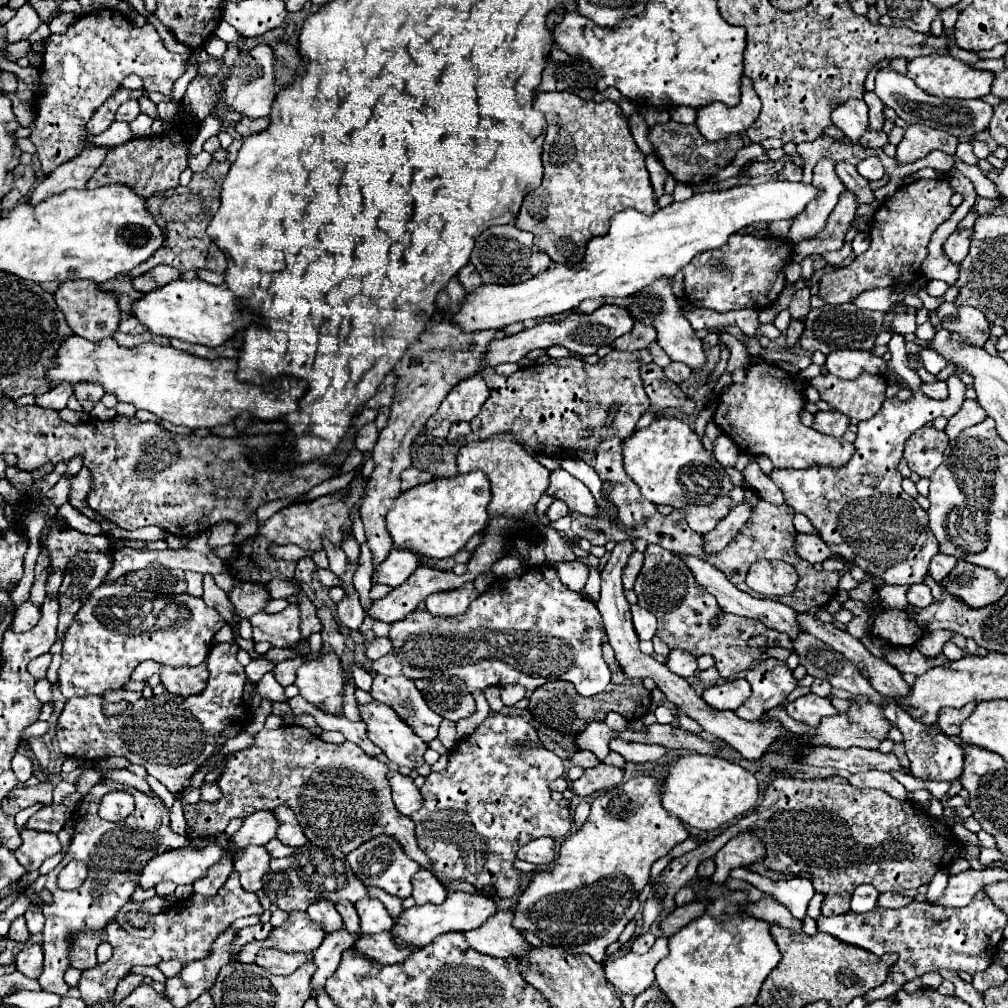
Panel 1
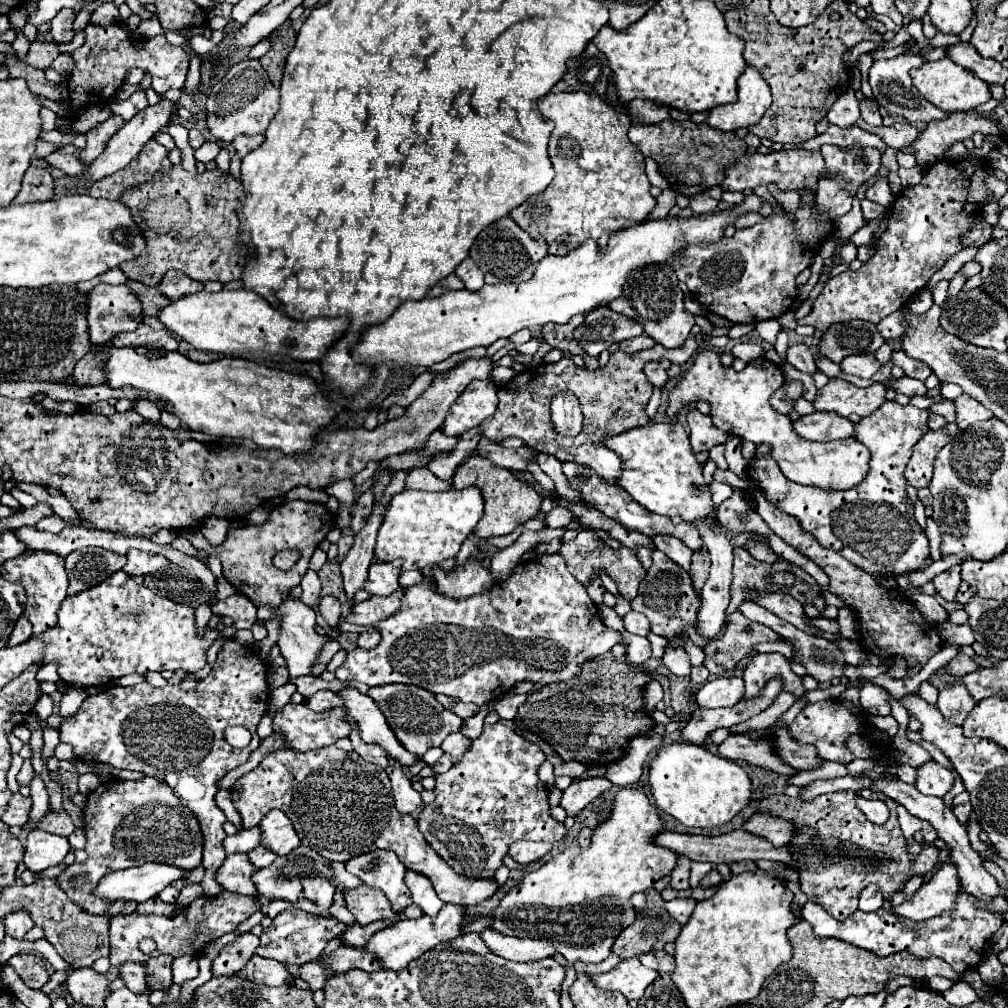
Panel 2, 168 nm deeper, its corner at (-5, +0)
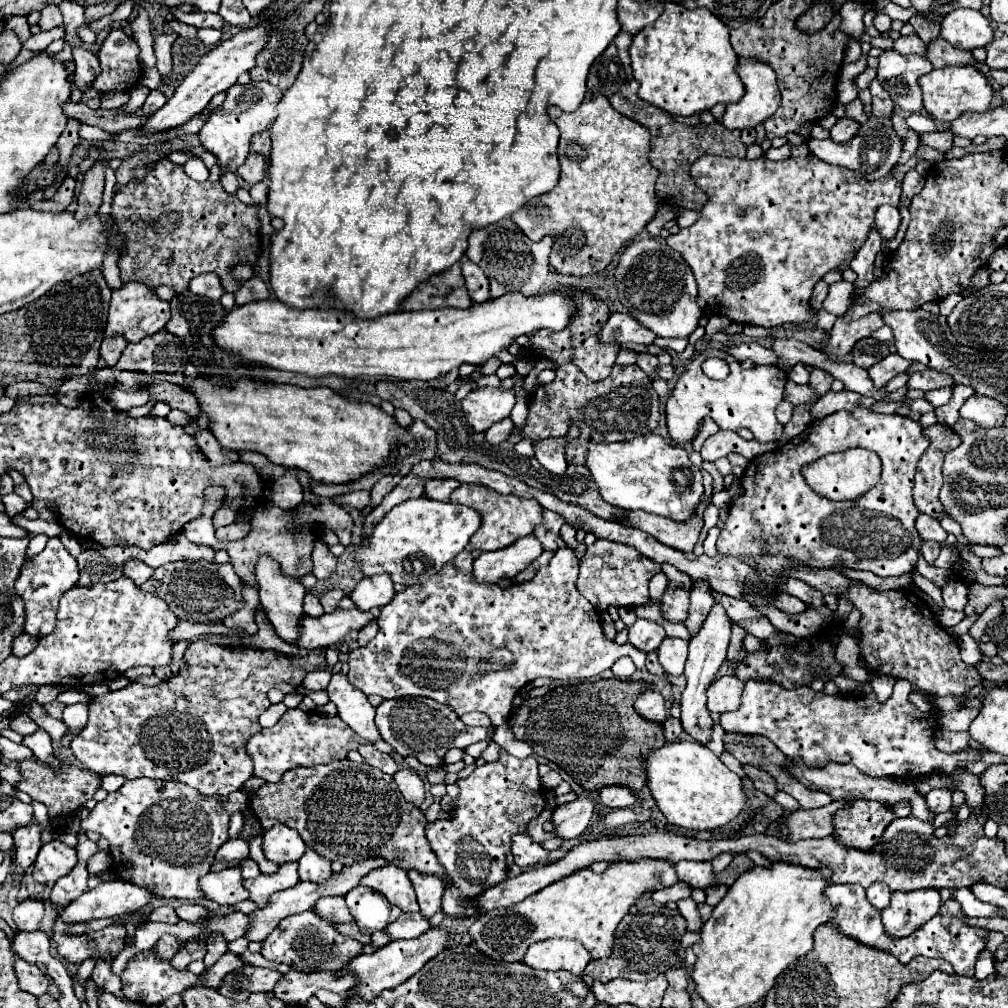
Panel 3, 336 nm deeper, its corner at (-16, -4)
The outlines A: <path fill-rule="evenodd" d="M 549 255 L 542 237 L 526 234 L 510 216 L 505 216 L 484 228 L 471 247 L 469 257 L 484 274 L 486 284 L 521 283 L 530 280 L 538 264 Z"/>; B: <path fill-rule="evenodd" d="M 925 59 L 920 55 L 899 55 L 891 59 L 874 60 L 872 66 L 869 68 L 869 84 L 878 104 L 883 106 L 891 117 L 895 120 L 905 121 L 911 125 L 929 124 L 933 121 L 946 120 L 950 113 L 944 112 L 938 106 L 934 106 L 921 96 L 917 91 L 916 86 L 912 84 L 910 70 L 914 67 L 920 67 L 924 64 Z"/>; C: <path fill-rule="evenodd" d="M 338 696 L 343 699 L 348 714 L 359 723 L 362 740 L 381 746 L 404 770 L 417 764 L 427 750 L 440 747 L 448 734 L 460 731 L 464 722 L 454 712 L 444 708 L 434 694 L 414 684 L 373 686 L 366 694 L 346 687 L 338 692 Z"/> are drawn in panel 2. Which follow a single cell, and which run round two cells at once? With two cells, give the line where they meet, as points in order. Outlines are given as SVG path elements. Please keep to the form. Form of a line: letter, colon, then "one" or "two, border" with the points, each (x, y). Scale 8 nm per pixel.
A: one
B: one
C: two, border (366, 694), (376, 702), (397, 739), (413, 754), (421, 757)

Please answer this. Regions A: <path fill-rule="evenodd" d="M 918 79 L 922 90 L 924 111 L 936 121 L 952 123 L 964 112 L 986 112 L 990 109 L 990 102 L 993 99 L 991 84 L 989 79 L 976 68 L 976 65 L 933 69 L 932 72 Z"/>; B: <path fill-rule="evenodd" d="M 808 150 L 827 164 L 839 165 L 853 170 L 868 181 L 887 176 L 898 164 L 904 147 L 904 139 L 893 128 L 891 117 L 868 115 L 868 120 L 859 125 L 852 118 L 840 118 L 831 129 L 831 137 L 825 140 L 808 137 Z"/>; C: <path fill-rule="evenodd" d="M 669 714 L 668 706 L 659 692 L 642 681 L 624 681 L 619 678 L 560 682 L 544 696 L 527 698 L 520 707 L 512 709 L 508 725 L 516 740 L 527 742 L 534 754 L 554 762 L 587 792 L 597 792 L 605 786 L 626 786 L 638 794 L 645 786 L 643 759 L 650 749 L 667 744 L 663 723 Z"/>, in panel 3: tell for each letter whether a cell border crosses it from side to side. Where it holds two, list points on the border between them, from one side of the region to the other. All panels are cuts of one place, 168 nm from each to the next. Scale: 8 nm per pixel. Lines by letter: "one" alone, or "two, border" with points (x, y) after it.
A: one
B: two, border (859, 125), (855, 134), (846, 141), (837, 142), (831, 136)
C: two, border (649, 687), (634, 701), (633, 707), (644, 718), (662, 724)

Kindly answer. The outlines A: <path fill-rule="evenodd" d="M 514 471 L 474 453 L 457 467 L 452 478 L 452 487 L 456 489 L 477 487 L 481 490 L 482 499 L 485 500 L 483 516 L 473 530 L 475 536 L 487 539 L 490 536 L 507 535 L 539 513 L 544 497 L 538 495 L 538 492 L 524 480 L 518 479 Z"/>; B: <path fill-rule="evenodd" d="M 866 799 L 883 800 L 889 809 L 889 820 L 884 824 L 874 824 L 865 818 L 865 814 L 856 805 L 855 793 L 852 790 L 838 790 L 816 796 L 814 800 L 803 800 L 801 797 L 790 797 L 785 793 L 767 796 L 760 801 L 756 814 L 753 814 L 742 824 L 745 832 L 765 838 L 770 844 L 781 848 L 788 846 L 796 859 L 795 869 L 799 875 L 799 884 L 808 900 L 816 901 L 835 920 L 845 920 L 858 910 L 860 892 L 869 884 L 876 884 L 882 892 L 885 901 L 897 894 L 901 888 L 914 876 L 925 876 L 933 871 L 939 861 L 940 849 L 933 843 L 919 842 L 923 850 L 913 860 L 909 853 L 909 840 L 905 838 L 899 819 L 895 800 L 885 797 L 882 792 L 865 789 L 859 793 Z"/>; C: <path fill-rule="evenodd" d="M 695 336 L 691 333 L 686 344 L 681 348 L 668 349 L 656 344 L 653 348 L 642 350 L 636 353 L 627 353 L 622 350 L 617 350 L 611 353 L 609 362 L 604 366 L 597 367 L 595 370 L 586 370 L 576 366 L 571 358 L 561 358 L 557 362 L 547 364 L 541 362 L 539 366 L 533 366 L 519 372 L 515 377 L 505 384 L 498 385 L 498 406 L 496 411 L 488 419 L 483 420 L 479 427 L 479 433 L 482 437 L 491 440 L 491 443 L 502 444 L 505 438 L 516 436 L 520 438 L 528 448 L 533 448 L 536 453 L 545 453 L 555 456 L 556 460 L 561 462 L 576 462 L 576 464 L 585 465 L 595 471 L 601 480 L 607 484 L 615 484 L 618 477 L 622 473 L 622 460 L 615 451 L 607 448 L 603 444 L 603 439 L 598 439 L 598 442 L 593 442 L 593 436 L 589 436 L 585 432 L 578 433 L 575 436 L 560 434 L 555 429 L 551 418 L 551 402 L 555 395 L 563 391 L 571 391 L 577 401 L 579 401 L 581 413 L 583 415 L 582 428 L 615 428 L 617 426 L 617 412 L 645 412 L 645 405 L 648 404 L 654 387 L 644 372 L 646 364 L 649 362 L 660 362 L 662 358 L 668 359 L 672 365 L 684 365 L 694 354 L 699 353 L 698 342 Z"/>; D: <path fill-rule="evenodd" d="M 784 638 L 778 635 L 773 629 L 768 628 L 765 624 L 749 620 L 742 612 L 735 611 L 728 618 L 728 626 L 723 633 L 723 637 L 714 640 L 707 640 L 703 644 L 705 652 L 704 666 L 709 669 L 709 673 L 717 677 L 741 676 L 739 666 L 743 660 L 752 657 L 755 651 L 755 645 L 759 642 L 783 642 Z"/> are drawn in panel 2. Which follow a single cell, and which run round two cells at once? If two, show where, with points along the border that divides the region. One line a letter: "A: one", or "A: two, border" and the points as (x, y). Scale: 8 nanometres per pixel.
A: one
B: two, border (757, 813), (775, 815), (786, 819), (792, 825), (793, 830), (788, 845)
C: one
D: one

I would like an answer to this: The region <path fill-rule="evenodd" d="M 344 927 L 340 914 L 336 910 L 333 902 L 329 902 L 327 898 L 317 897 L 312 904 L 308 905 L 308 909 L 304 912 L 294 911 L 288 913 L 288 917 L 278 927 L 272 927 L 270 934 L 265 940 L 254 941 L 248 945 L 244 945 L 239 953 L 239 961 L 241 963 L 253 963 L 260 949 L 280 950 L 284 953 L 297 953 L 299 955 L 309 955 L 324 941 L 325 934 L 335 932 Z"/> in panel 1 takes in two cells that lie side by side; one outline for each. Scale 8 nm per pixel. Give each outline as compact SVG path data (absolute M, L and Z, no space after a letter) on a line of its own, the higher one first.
M317 897L317 900L313 900L312 904L308 905L306 913L310 919L322 925L326 933L335 932L344 927L334 903L329 902L327 898Z
M306 911L288 913L288 917L278 927L272 927L265 940L244 945L239 953L241 963L253 963L260 949L280 950L284 953L309 955L324 941L326 930L310 919Z

